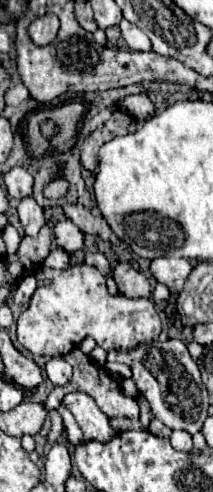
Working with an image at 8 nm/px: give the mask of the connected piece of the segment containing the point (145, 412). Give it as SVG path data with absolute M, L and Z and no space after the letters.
M138 396L138 404L140 404L140 424L142 424L142 428L146 430L148 424L150 424L150 420L152 420L150 404L148 404L148 400L146 400L144 396Z

